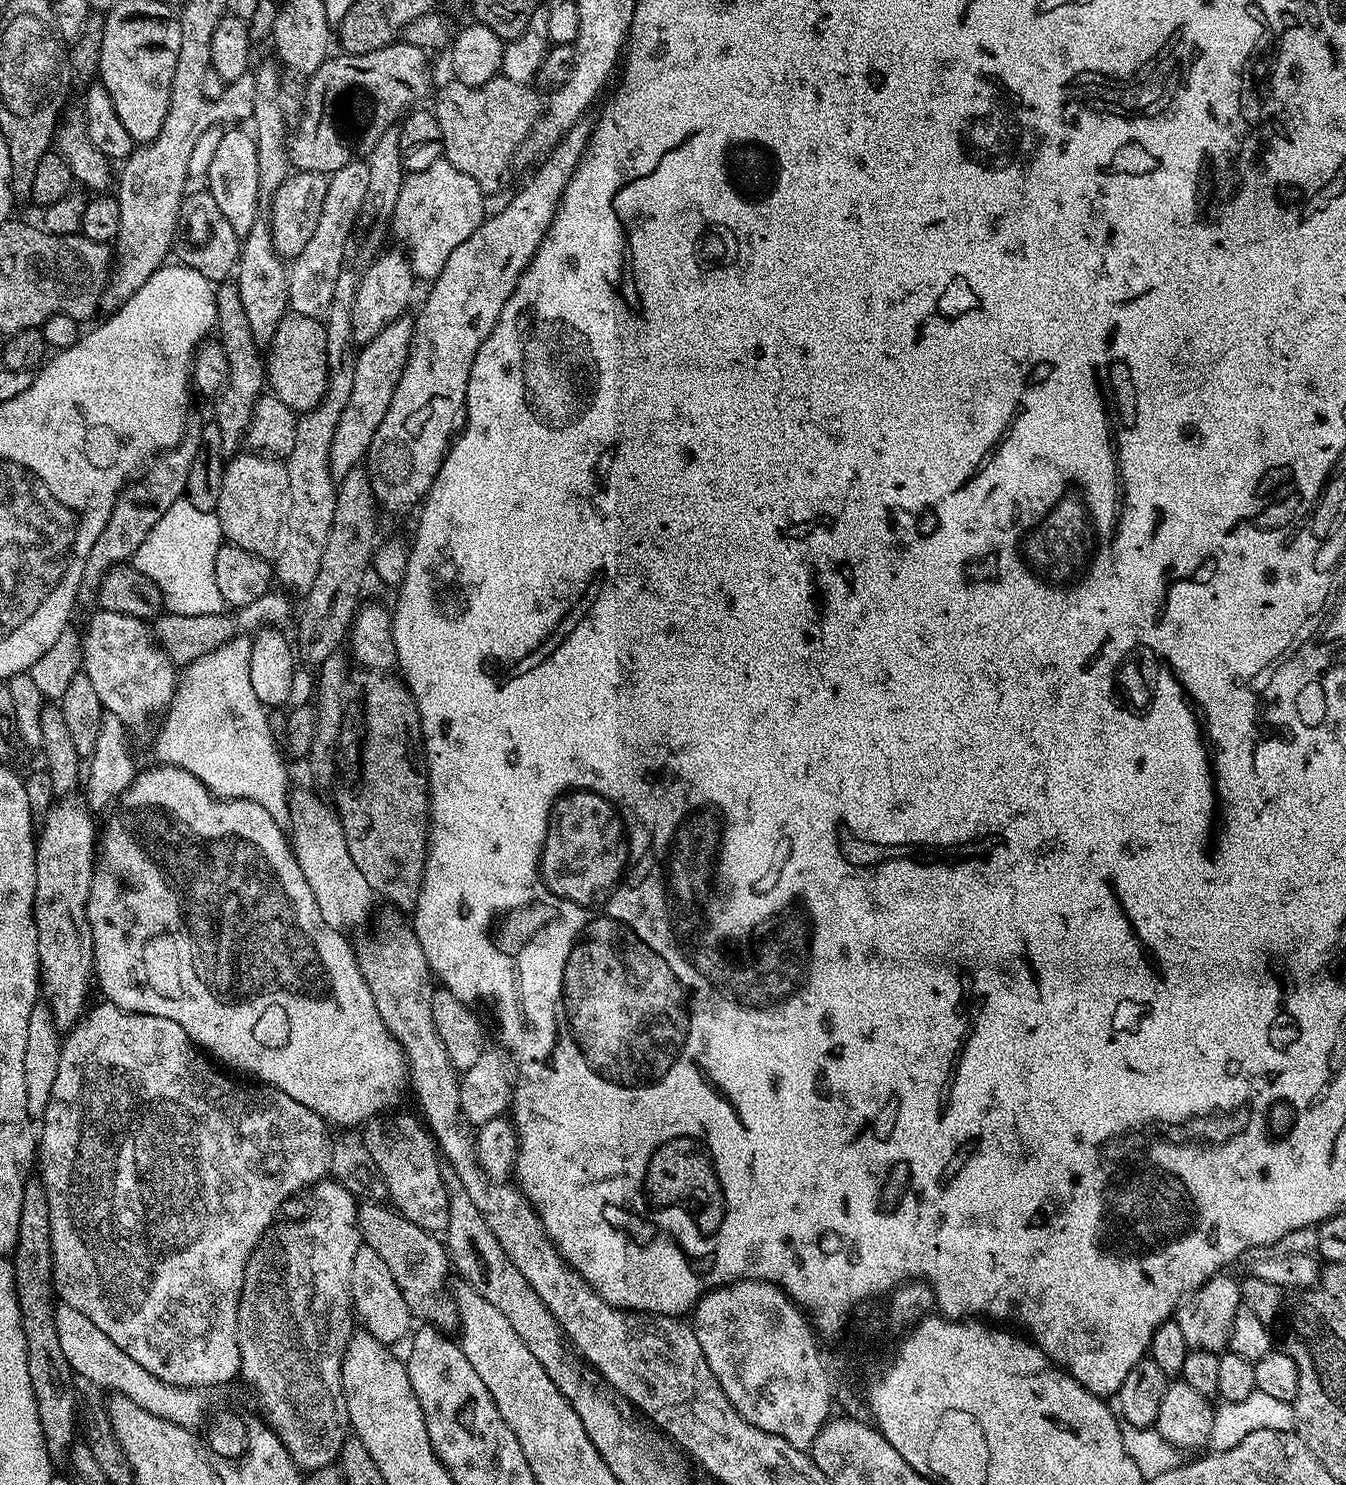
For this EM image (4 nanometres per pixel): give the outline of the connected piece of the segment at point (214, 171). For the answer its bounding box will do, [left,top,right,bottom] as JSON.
[206,130,262,237]

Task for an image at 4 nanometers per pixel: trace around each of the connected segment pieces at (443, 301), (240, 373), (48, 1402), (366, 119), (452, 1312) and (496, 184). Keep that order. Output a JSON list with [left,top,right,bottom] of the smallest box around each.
[[366,123,589,512],[214,282,266,454],[11,1178,78,1462],[286,42,432,174],[358,1202,458,1330],[434,75,542,194]]

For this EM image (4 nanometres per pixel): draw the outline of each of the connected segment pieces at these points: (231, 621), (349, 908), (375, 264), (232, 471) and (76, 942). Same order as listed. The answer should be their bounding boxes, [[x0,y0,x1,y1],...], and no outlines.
[[150,590,292,666],[287,787,374,930],[352,251,418,346],[215,450,288,557],[32,794,98,1030]]

